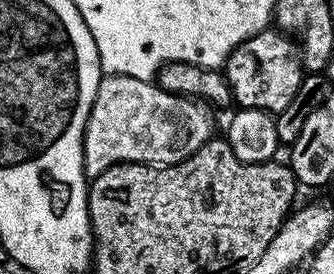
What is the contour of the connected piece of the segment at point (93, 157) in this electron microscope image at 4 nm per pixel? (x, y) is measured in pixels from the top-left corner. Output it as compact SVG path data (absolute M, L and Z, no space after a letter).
M104 75L85 126L83 169L93 178L111 164L179 164L212 139L215 120L211 115L212 109L202 100L167 92L150 80Z

